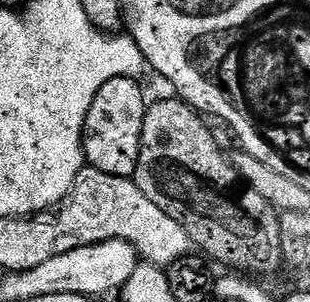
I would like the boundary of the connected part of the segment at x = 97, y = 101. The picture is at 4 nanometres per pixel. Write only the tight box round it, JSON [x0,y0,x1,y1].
[81,77,147,177]

